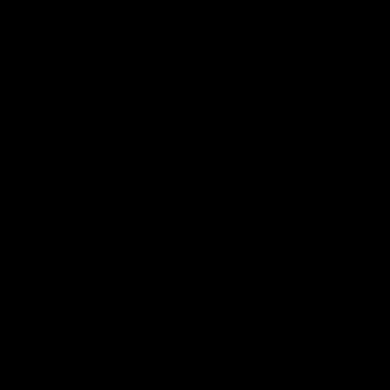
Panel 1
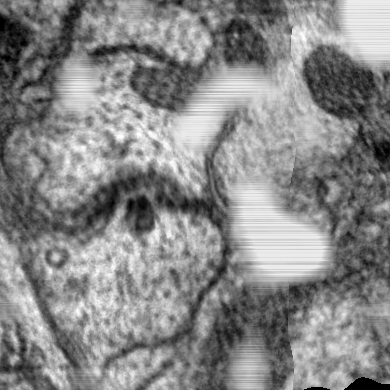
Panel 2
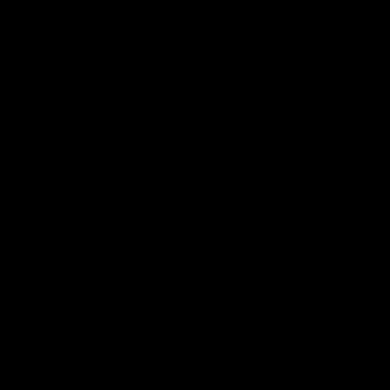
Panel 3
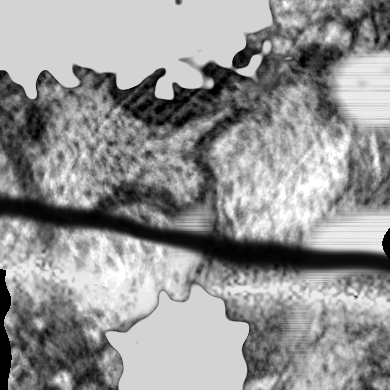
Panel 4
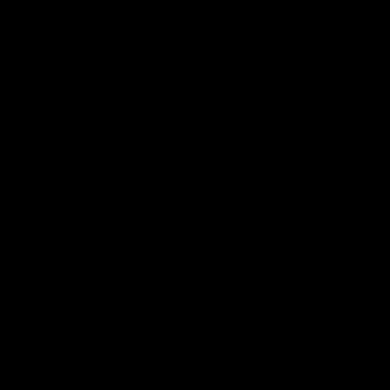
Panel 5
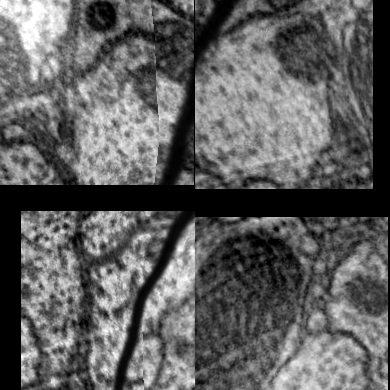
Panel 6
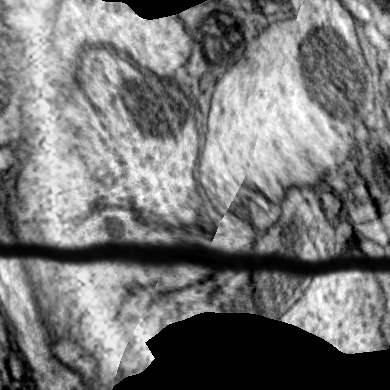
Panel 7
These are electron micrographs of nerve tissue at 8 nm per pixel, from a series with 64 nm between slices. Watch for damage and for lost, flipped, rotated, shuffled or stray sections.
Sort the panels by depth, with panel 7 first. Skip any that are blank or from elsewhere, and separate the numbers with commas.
7, 2, 6, 4

